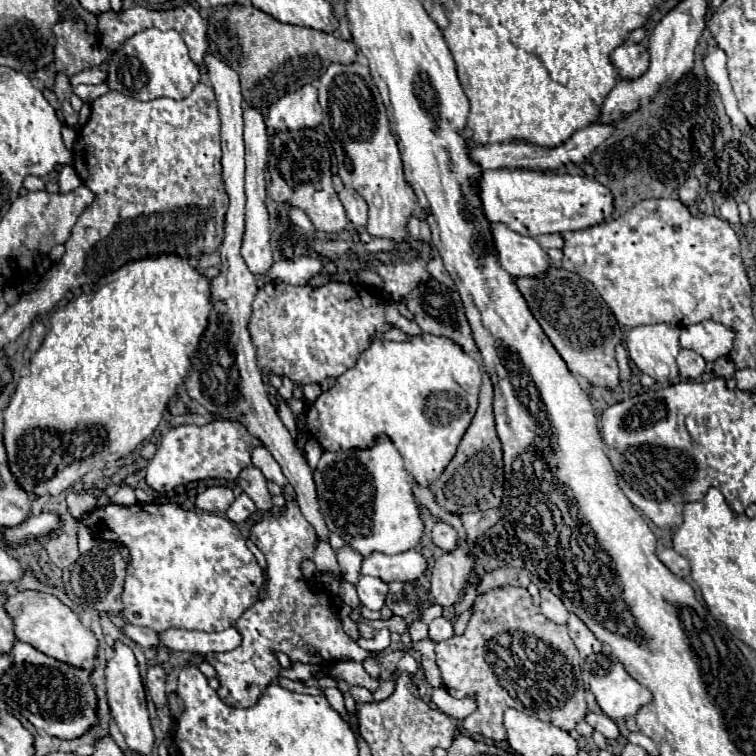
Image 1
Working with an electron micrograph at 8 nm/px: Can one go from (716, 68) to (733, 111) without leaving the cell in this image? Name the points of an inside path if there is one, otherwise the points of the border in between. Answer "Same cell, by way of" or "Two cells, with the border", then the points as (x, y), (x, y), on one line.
Same cell, by way of (725, 90)

